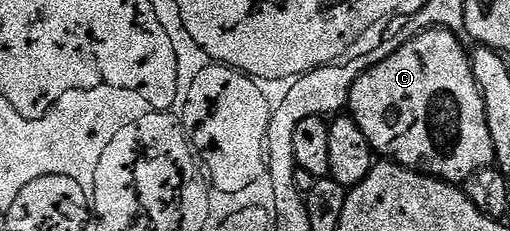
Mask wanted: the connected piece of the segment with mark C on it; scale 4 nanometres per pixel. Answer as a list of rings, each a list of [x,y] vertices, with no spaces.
[[[431,27],[407,41],[391,57],[379,61],[355,81],[349,91],[348,114],[356,120],[359,129],[378,156],[403,165],[412,171],[422,171],[454,185],[464,184],[471,173],[494,166],[491,129],[485,112],[485,102],[475,81],[470,52],[460,43],[458,32],[443,27]]]

